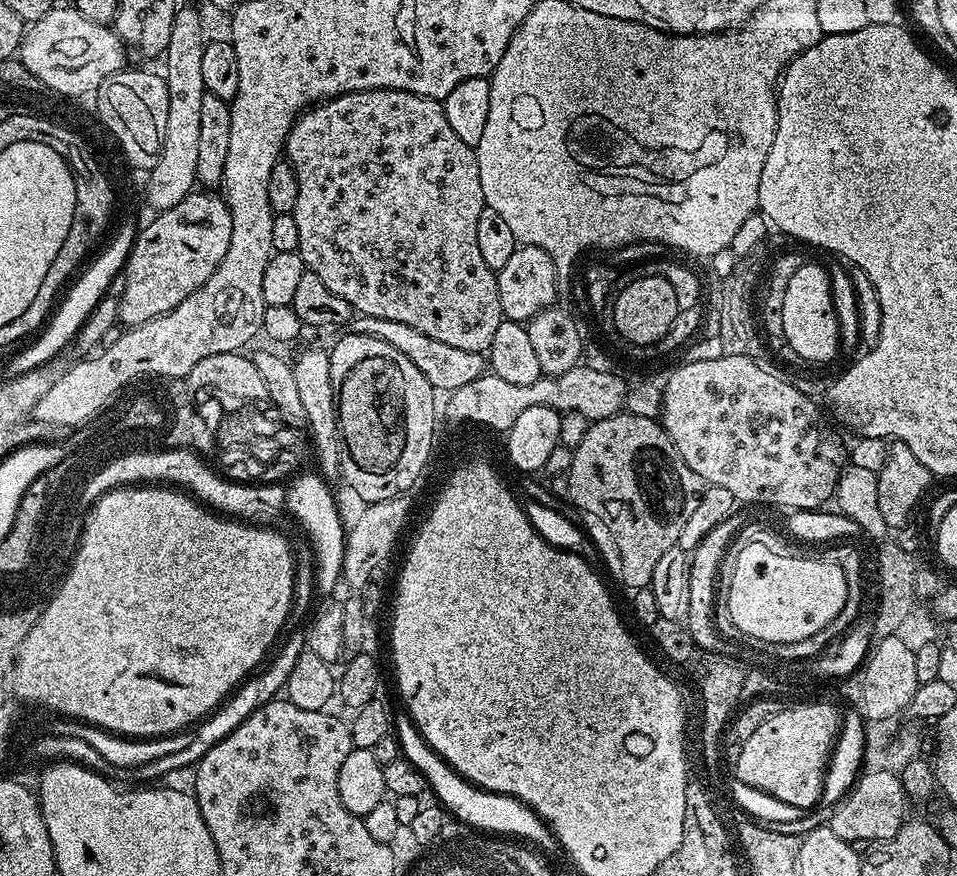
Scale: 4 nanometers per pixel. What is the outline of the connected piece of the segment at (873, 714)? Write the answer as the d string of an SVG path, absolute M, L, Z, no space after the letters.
M903 635L882 636L873 643L862 667L860 676L859 711L865 721L895 720L907 709L914 698L914 690L920 683L914 667L915 647L903 640Z

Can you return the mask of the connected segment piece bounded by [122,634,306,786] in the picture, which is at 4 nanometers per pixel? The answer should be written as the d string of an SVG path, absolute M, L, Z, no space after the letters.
M300 634L290 637L284 645L282 644L283 643L275 649L275 652L277 651L276 657L274 657L274 652L271 659L267 661L267 664L269 664L265 672L257 671L255 674L249 675L247 679L235 689L234 694L229 695L211 715L199 721L190 746L186 746L184 750L180 750L177 753L167 754L164 758L157 758L152 762L145 762L142 765L130 766L129 768L123 769L122 776L124 776L125 782L128 783L125 785L152 786L157 782L163 781L160 780L163 776L168 776L171 772L176 772L179 768L186 767L187 764L189 764L189 766L199 764L205 754L208 753L219 740L225 740L243 720L250 718L250 714L254 714L254 710L258 710L262 705L269 704L272 700L277 699L277 697L284 692L284 684L290 678L290 670L293 668L294 662L298 662L298 658L306 650L303 635Z

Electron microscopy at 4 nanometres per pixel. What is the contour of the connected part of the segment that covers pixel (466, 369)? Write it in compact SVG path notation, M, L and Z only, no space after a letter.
M357 315L350 325L353 333L361 336L373 336L398 350L398 354L406 354L418 370L432 384L433 389L444 394L451 394L458 386L466 386L466 382L474 382L474 378L485 375L486 356L474 350L457 350L455 346L446 346L446 342L438 342L422 334L422 330L414 330L414 326L406 326L403 322L390 322L390 318L370 318Z

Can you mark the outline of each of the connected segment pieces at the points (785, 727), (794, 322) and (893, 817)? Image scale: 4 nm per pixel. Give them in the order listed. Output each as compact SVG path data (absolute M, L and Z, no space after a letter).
M792 708L784 716L775 716L768 724L760 726L747 738L738 754L734 775L739 783L748 788L764 791L781 802L803 810L812 810L821 803L824 774L836 744L842 716L838 708Z
M806 262L790 278L786 285L786 294L778 313L780 328L784 331L784 340L792 347L796 356L809 360L812 364L824 364L841 351L839 320L835 314L831 294L829 269L823 264Z
M865 771L853 785L847 796L832 808L830 826L838 838L849 842L868 840L884 841L894 838L909 815L910 799L895 772Z

